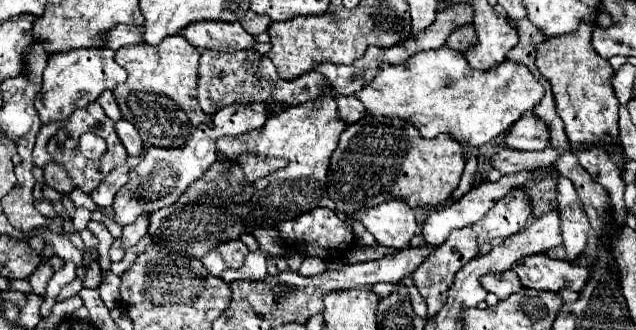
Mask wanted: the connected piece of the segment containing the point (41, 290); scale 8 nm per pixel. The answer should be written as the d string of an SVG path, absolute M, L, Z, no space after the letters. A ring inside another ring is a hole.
M42 258L42 262L38 264L38 268L28 276L32 292L44 296L46 294L46 284L52 278L52 274L54 274L54 266L50 264L50 258Z

